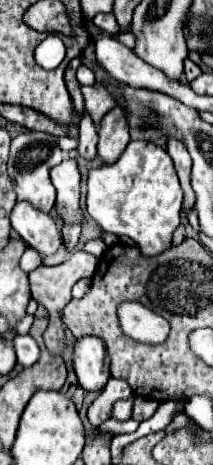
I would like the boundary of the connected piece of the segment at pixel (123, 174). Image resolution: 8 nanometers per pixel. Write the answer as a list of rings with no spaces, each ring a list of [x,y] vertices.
[[[131,142],[113,164],[89,170],[87,212],[103,232],[131,238],[143,256],[157,256],[169,248],[173,232],[179,228],[183,190],[167,150],[153,142]]]

